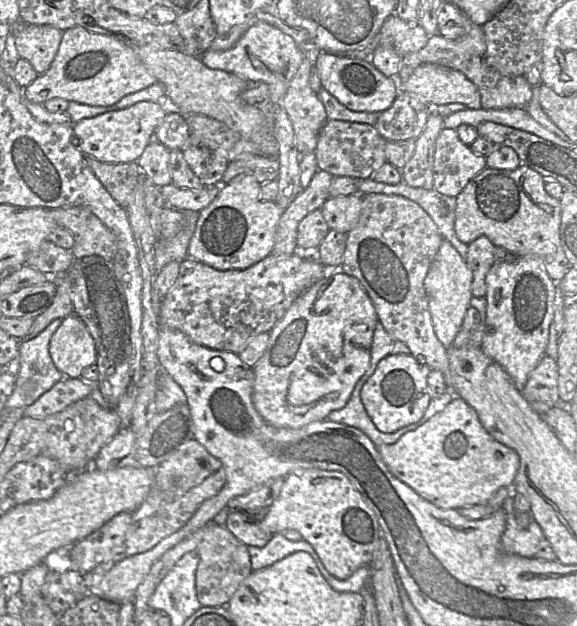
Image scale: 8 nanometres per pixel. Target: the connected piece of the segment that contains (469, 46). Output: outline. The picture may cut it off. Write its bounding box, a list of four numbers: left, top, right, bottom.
[397,22,532,109]

